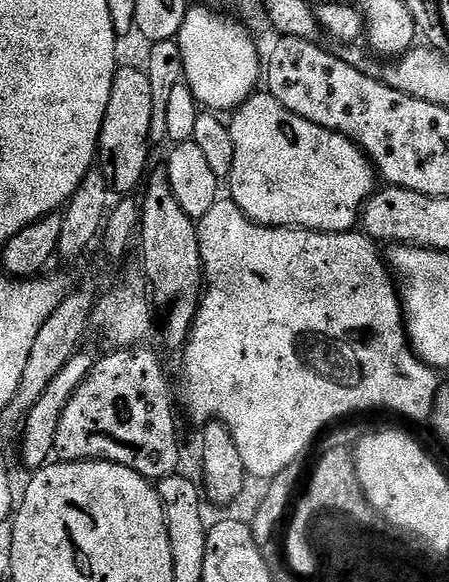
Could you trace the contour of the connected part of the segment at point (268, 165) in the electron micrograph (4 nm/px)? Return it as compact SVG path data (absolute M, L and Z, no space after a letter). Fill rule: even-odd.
M265 90L250 96L240 108L236 109L232 113L228 125L231 142L235 146L235 162L231 166L231 174L227 181L228 195L243 210L243 214L248 220L254 220L256 224L261 224L264 228L308 228L310 232L351 232L358 227L361 210L365 207L366 200L375 191L375 185L373 185L375 169L369 163L368 156L352 140L348 140L347 137L341 136L337 132L327 130L315 122L307 122L303 118L291 114L291 110L283 107L275 97L270 96Z

